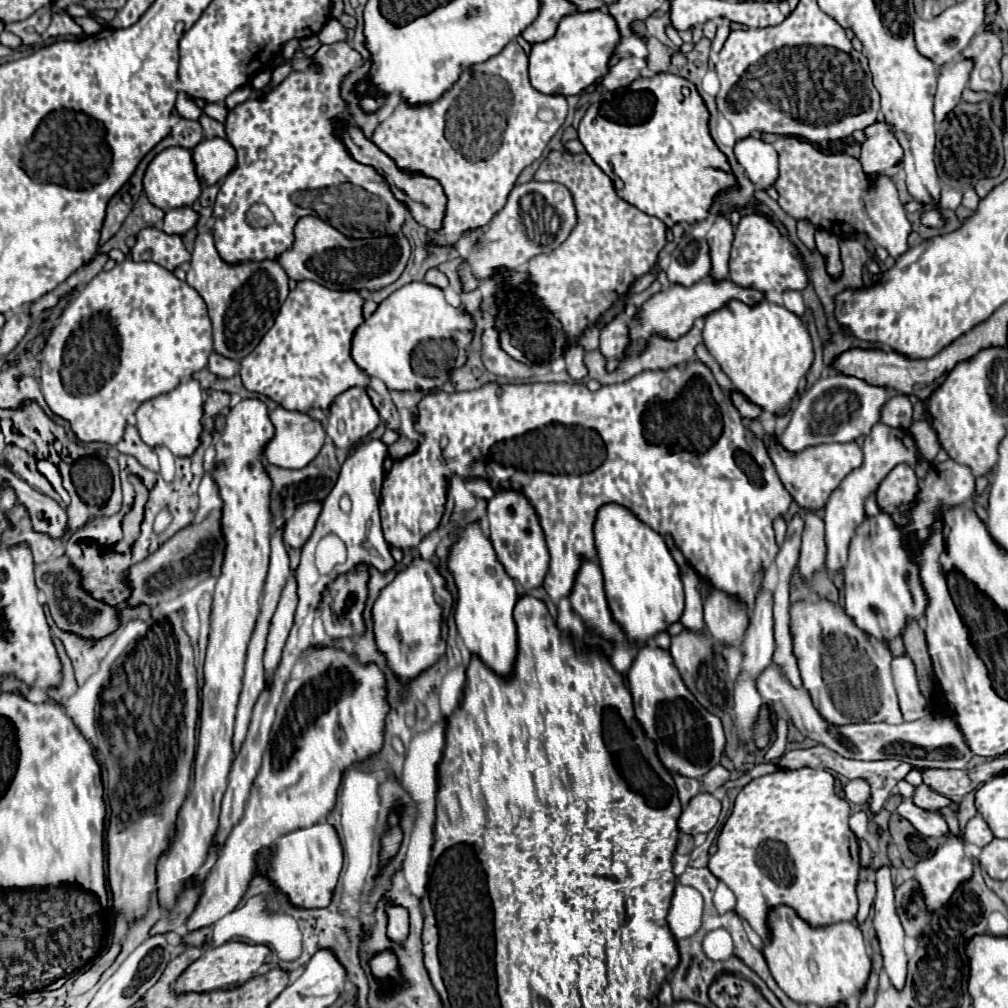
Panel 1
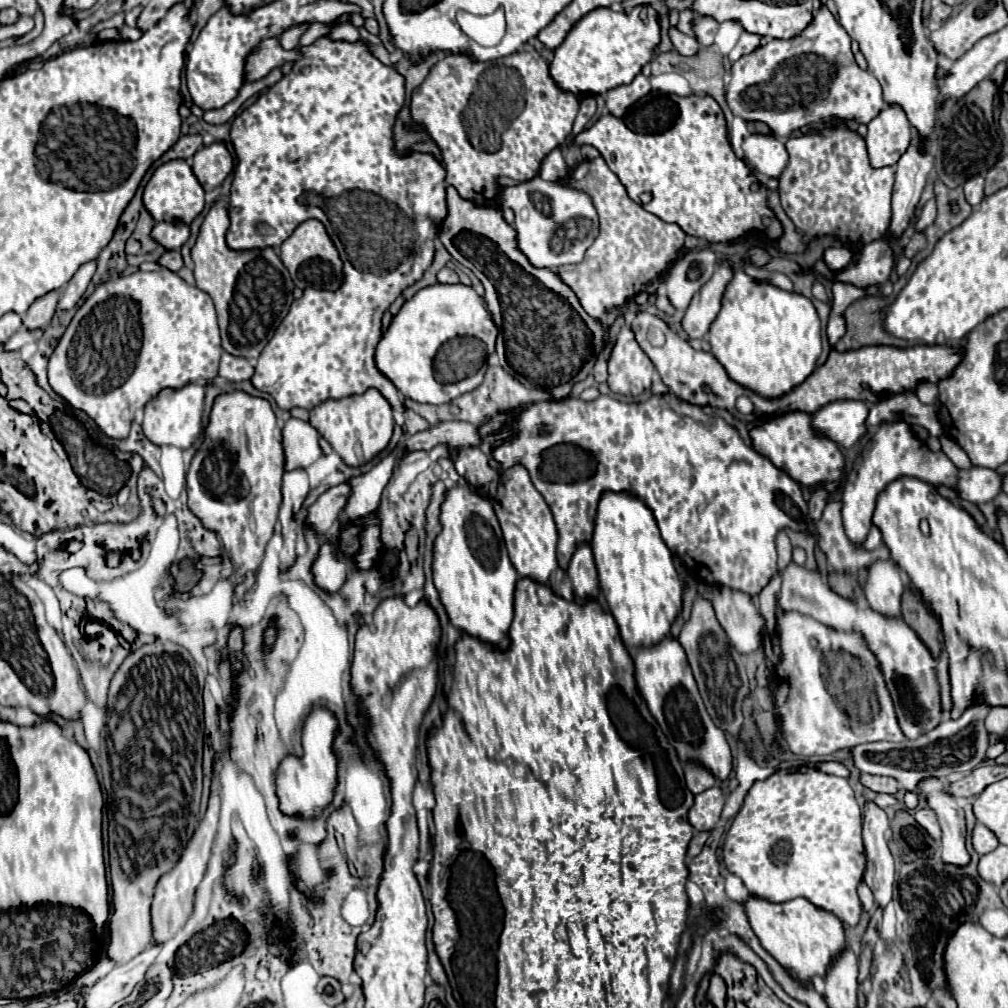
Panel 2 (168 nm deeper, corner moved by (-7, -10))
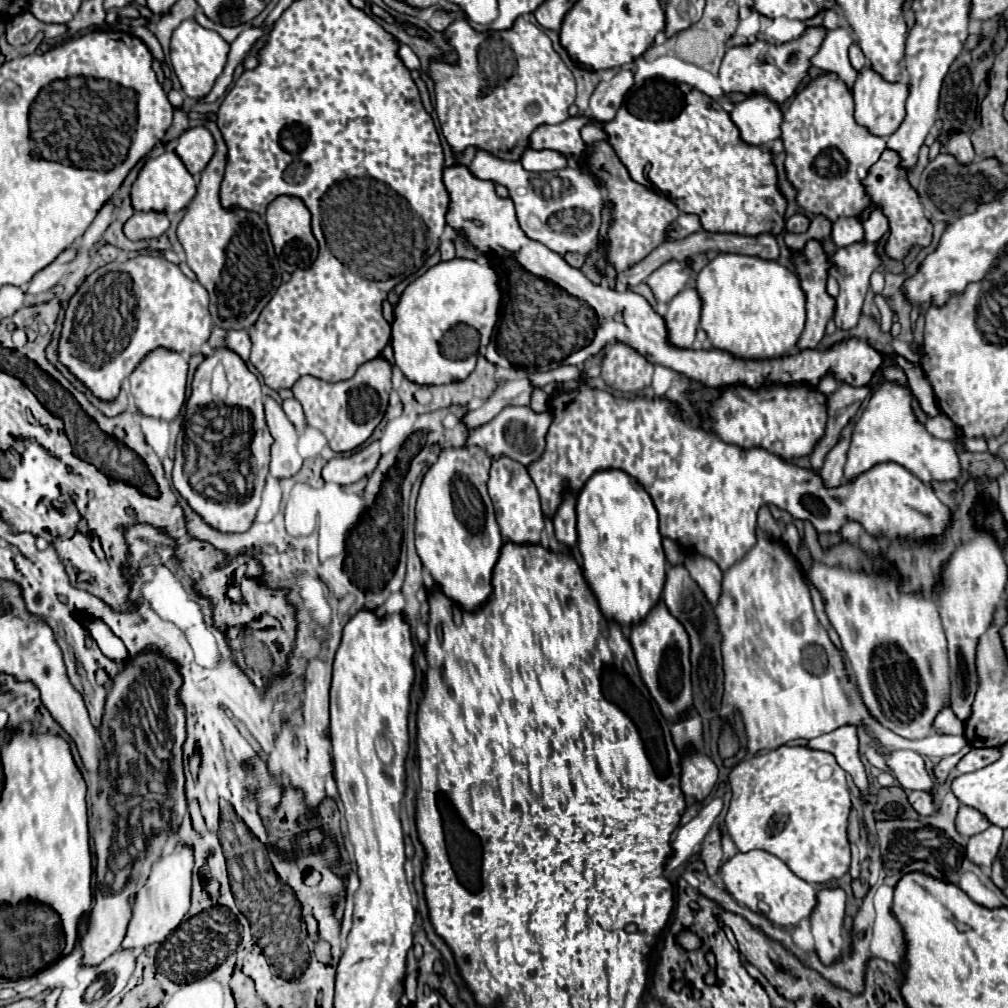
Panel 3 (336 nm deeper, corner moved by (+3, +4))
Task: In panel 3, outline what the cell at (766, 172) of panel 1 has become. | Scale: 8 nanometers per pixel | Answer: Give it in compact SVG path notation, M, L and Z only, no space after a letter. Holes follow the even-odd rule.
M753 94L735 104L731 120L737 124L745 142L765 146L781 136L783 112L779 104L769 100L765 94Z

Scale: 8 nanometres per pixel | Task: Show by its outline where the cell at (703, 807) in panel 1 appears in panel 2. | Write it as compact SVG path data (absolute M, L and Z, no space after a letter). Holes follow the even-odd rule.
M709 788L701 794L695 796L695 804L689 810L689 822L697 832L705 832L711 830L715 826L715 822L721 818L723 812L723 804L725 804L725 796L721 792L721 788Z

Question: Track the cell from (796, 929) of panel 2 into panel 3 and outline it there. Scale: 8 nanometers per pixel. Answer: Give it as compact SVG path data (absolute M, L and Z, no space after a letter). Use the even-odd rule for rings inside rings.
M765 850L737 852L735 856L731 856L721 864L719 874L725 882L727 892L739 904L765 914L777 926L785 926L785 928L797 926L799 920L809 916L817 904L815 888L809 882L795 876L783 860L779 860L777 856Z

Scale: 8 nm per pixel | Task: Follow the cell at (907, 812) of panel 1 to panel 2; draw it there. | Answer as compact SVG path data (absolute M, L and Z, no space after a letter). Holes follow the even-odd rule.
M925 808L925 810L917 810L915 812L915 820L919 826L923 826L927 830L927 834L933 838L933 840L941 840L941 828L939 828L939 822L935 818L935 812Z

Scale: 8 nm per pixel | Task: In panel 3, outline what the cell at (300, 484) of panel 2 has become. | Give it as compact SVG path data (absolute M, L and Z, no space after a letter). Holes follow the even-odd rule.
M263 396L265 418L269 432L273 436L271 446L271 468L269 472L275 478L295 476L303 464L303 458L297 452L297 432L291 420L285 416L281 404L277 404L271 396Z

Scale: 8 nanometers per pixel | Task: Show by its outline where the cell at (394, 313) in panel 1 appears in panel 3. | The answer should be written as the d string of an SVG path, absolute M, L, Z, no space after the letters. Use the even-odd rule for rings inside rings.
M465 258L439 262L405 288L395 306L395 320L391 324L395 366L399 366L411 382L425 386L465 380L473 372L479 352L461 360L451 360L441 354L439 342L455 324L467 324L479 332L479 348L489 344L497 324L499 304L501 290L493 264L477 264Z

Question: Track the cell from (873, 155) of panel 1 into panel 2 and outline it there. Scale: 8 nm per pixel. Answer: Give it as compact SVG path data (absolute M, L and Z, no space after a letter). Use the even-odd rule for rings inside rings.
M887 106L867 124L867 152L873 168L895 166L911 144L911 126L899 106Z

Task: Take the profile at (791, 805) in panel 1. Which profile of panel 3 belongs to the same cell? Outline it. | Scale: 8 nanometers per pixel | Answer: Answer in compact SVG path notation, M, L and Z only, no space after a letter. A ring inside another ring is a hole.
M781 746L763 756L739 762L729 774L729 786L733 796L725 816L725 828L741 852L755 848L767 850L809 884L827 884L849 870L851 852L847 842L847 818L851 796L845 770L831 752L811 750L809 746Z

